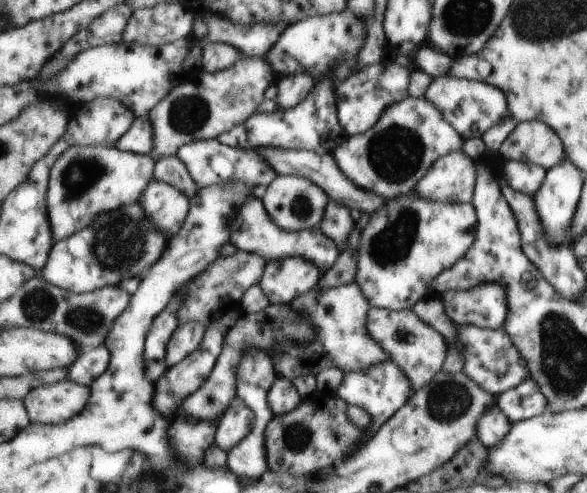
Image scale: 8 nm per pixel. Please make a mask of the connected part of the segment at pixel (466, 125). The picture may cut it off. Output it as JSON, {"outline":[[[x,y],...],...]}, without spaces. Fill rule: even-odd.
{"outline":[[[452,76],[432,78],[424,96],[425,99],[431,101],[441,111],[446,121],[449,121],[464,139],[483,138],[483,135],[487,133],[487,129],[491,129],[501,119],[505,119],[505,117],[510,115],[507,97],[497,87],[473,79],[461,79],[461,77]]]}

